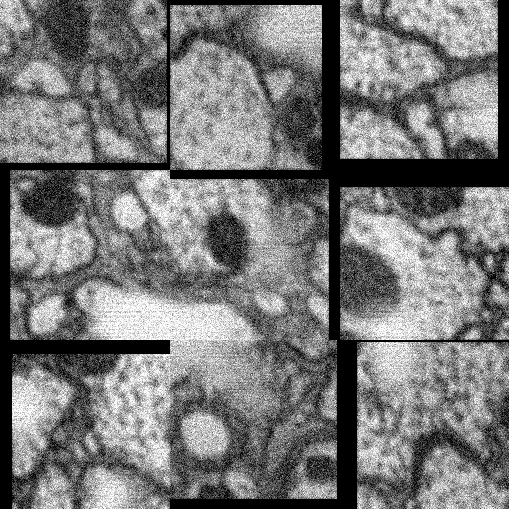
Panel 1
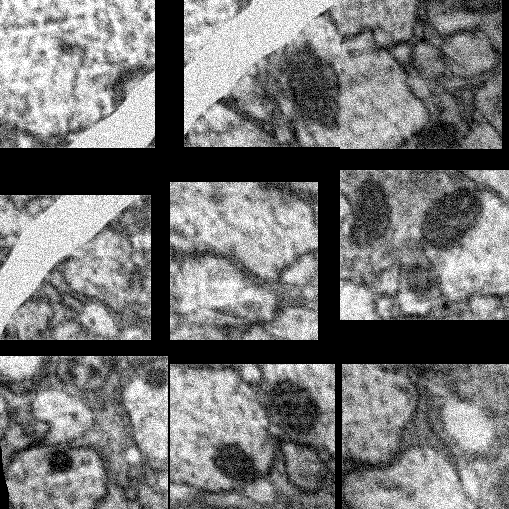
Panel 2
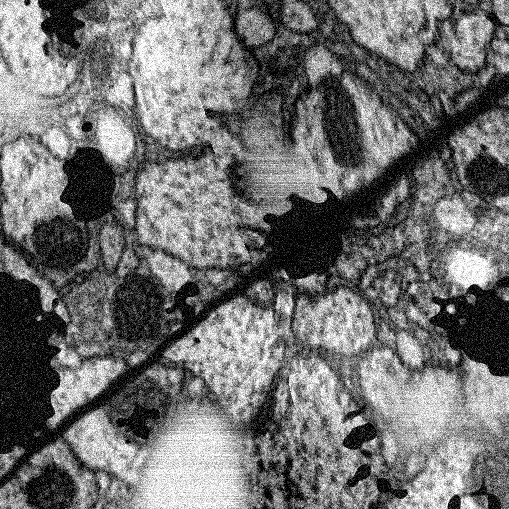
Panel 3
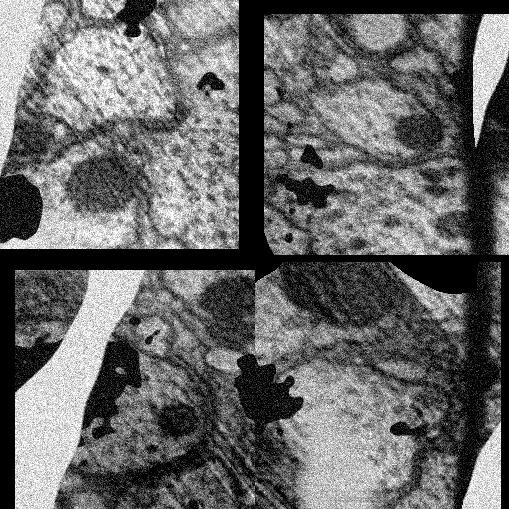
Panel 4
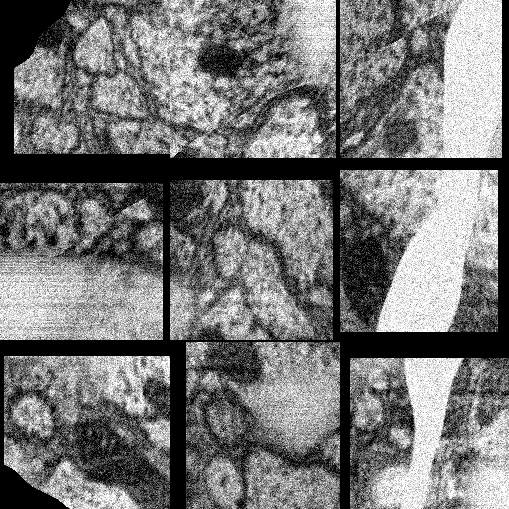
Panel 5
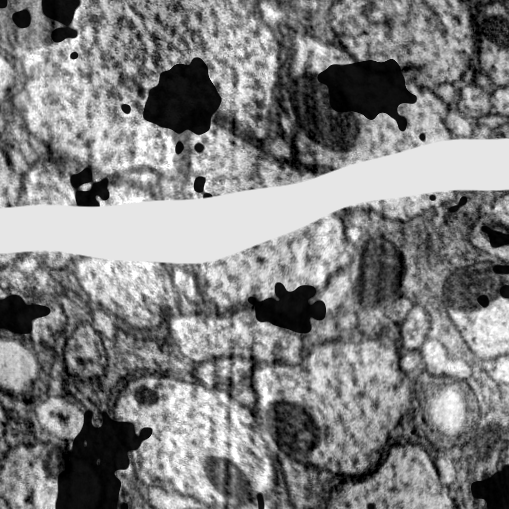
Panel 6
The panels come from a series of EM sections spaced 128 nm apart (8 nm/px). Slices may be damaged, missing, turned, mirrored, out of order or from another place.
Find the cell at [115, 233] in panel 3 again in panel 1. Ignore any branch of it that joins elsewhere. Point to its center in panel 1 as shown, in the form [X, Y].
[109, 88]

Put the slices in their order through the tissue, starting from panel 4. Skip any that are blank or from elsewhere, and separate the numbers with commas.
4, 1, 3, 6, 2, 5

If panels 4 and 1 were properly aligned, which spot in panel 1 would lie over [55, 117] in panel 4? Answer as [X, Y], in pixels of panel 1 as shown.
[28, 8]

